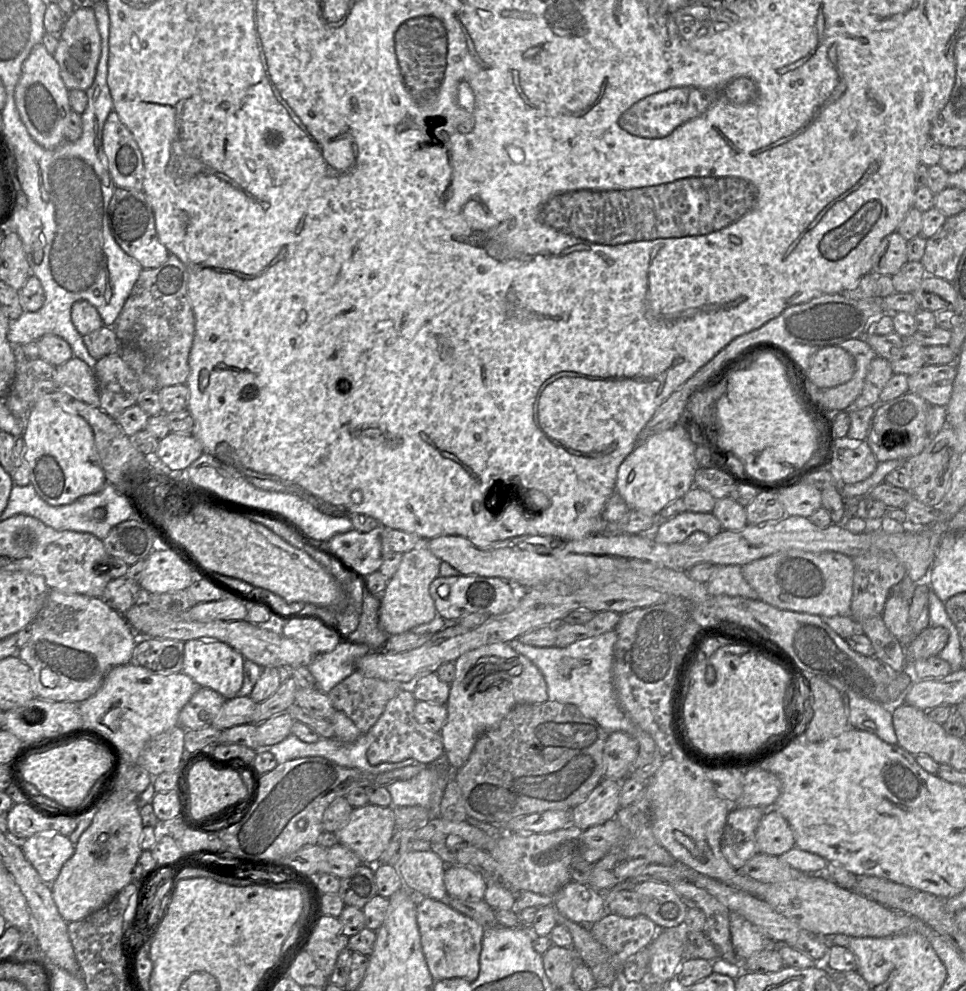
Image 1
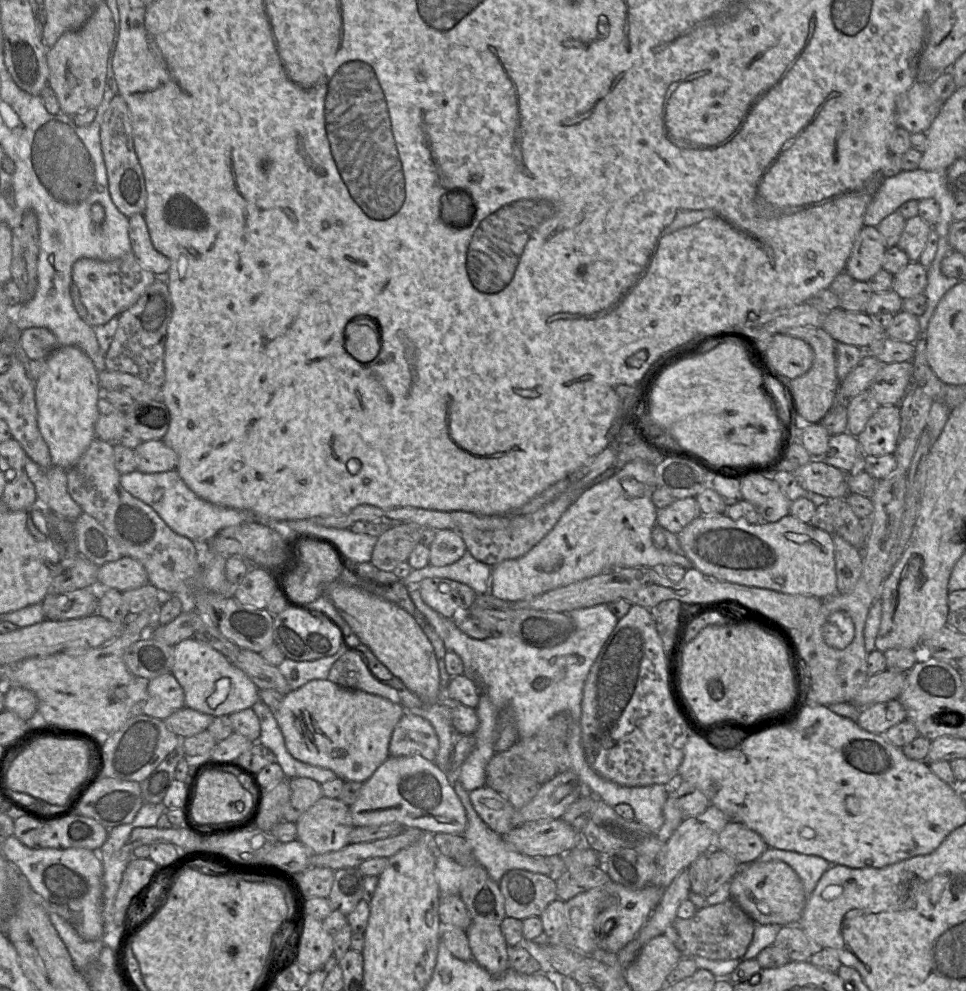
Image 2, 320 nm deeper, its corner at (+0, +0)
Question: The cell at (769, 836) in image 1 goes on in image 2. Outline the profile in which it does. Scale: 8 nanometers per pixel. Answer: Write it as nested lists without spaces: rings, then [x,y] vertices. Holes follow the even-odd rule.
[[[729,821],[715,840],[715,848],[732,856],[739,864],[750,864],[767,849],[767,843],[755,831],[739,821]]]

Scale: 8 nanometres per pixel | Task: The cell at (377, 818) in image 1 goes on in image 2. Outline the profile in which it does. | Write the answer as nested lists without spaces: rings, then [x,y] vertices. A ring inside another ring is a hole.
[[[321,797],[308,808],[295,823],[297,840],[303,843],[311,853],[323,854],[337,851],[349,844],[349,834],[355,827],[350,807],[339,799]]]

